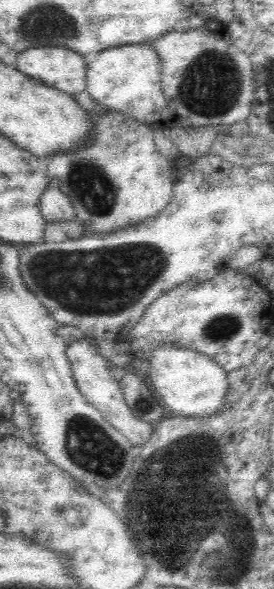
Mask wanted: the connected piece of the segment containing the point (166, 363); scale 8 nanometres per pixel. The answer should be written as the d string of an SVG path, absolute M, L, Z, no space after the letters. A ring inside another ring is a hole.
M168 344L152 348L152 354L146 356L146 362L150 367L147 372L150 377L150 391L166 415L202 418L208 414L216 414L222 408L224 396L228 392L227 374L218 363L212 362L204 354Z

